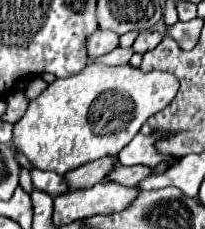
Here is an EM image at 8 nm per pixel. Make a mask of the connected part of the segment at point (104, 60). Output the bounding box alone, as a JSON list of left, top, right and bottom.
[95,48,135,66]

